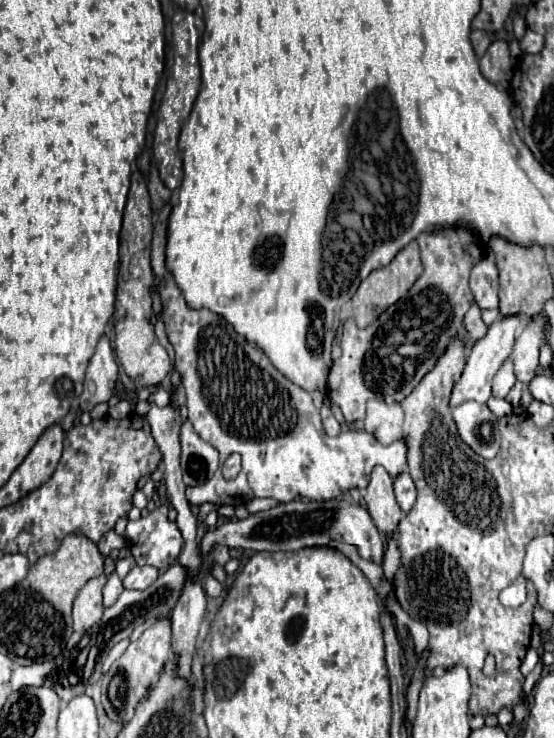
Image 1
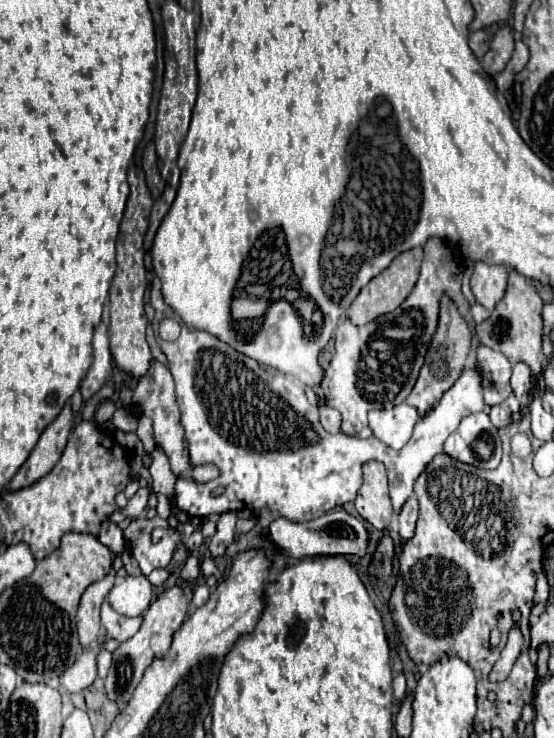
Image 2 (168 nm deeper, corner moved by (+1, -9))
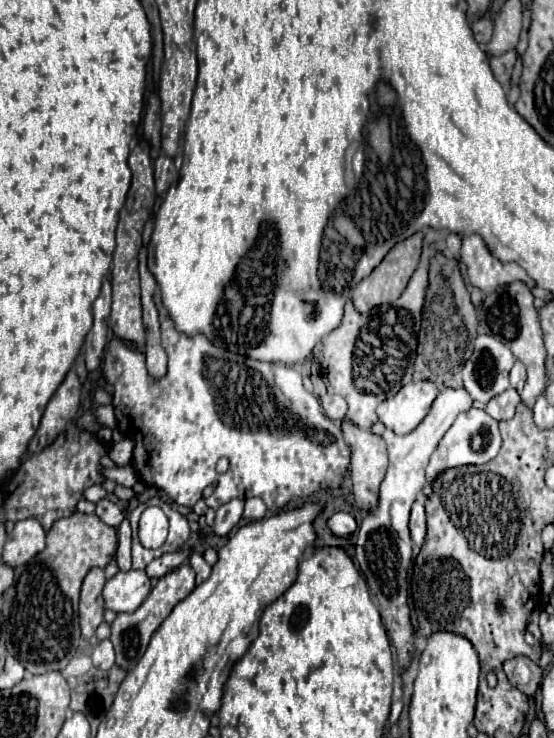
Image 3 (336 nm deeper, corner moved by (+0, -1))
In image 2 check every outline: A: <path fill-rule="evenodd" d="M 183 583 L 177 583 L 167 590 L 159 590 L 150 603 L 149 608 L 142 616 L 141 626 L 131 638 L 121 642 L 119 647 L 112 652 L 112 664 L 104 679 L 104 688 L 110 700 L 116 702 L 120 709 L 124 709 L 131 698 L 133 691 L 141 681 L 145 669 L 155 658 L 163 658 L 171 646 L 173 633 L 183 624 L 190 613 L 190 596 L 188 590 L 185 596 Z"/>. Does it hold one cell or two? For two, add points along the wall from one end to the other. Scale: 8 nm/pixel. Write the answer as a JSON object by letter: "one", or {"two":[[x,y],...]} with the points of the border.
{"A":"one"}

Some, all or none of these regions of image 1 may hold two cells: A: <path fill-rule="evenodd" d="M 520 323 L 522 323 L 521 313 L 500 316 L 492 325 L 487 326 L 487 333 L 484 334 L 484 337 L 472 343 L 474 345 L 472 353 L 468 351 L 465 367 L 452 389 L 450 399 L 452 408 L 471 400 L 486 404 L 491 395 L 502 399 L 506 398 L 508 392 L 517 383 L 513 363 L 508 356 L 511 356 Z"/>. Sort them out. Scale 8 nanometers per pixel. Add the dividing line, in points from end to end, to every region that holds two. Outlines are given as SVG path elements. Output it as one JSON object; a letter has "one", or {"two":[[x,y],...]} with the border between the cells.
{"A":{"two":[[507,358],[493,375],[490,390],[492,394]]}}

